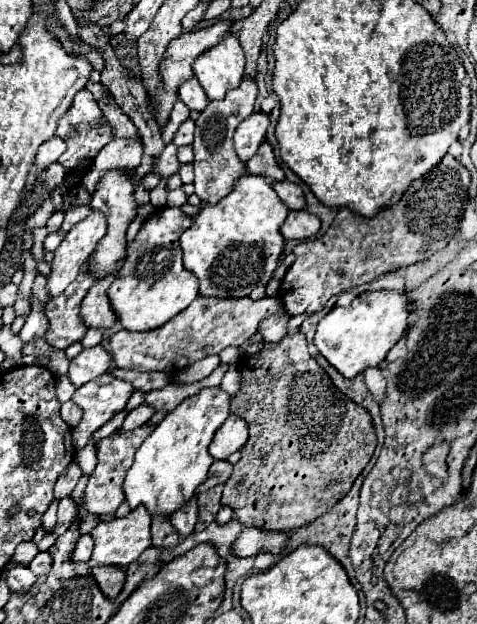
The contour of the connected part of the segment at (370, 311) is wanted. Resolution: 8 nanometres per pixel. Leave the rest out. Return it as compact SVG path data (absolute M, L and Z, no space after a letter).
M378 290L364 292L350 306L332 308L316 328L314 346L346 378L356 376L362 368L380 366L388 350L402 338L408 328L408 298L400 292Z

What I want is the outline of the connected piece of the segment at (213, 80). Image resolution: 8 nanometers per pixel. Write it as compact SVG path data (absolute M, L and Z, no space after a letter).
M234 34L220 40L194 62L194 76L210 100L222 100L244 78L244 52Z

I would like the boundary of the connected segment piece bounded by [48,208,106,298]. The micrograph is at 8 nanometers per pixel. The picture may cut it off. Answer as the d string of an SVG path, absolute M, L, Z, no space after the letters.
M90 208L90 214L80 220L62 240L62 244L54 250L52 274L48 278L50 298L60 296L64 288L76 278L78 270L86 262L86 258L94 252L96 244L106 234L106 216L102 212Z

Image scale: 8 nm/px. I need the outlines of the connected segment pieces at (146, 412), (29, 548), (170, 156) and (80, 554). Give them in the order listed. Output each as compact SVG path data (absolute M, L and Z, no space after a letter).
M140 404L138 408L134 408L134 410L126 416L126 420L124 420L124 424L122 424L122 430L128 432L128 430L134 430L134 428L146 424L152 414L154 414L154 410L150 410L150 406Z
M28 540L28 542L24 542L24 544L18 544L12 560L14 560L14 562L22 562L22 564L28 566L30 560L32 560L36 554L38 554L38 546L36 546L32 540Z
M166 144L162 154L154 160L152 166L152 174L158 174L160 178L168 178L170 174L174 174L178 170L180 162L176 158L176 144Z
M84 534L80 536L78 544L76 544L76 550L74 550L74 560L90 560L90 552L92 552L92 538L90 534Z

